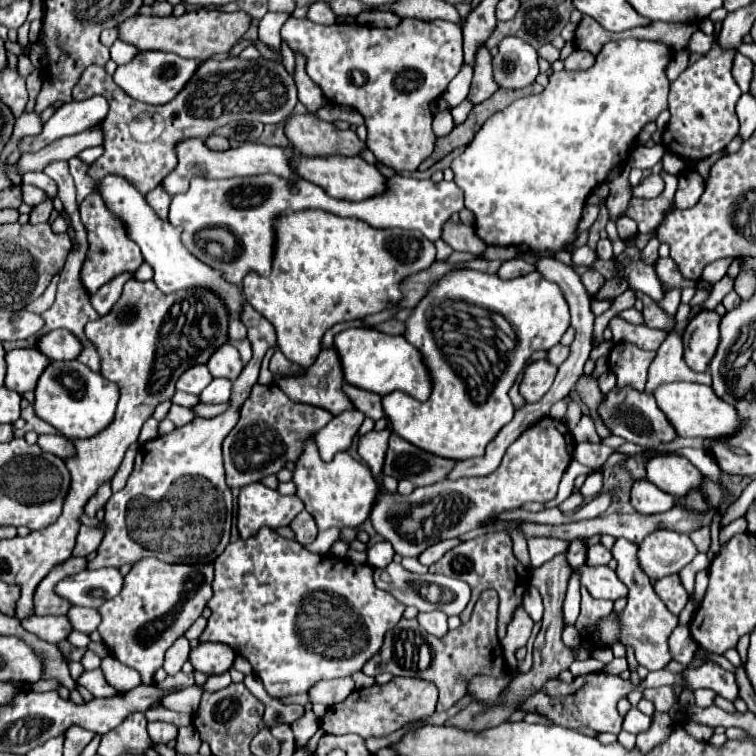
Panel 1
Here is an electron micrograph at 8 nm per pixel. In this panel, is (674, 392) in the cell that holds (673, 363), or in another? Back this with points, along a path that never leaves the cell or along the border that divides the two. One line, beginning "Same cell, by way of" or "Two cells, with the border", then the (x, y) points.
Two cells, with the border (653, 395), (654, 391), (658, 387), (660, 387), (660, 385), (665, 385), (673, 382), (687, 381), (711, 386)

